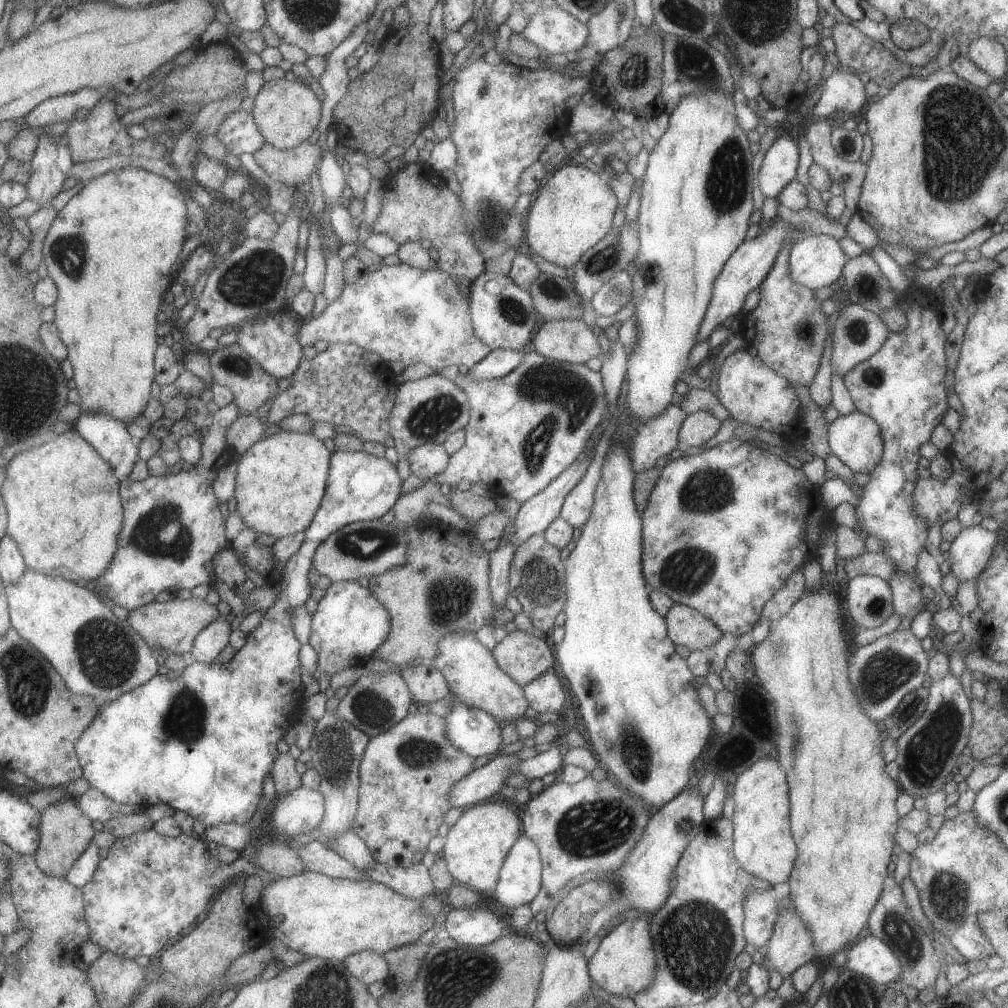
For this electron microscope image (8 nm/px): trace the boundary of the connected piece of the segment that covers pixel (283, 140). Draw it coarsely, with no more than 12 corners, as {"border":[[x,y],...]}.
{"border":[[307,80],[264,83],[253,115],[266,141],[293,149],[320,124]]}

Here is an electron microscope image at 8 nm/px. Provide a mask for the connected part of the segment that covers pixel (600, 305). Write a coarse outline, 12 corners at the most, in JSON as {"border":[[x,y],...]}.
{"border":[[619,272],[592,297],[598,316],[615,316],[633,296],[632,273]]}

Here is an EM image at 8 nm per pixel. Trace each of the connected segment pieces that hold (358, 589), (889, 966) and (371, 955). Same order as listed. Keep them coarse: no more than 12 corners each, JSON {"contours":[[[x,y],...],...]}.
{"contours":[[[336,581],[309,643],[328,677],[364,666],[386,640],[387,608],[358,581]],[[872,933],[846,948],[850,968],[883,985],[903,971]],[[363,950],[343,961],[365,985],[388,980],[383,955]]]}

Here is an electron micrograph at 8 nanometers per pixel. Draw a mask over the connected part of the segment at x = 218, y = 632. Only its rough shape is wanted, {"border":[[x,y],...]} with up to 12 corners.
{"border":[[220,615],[195,636],[190,655],[214,662],[229,645],[230,622]]}

